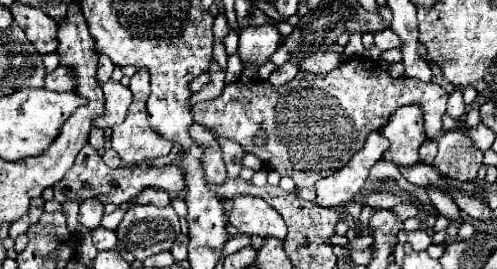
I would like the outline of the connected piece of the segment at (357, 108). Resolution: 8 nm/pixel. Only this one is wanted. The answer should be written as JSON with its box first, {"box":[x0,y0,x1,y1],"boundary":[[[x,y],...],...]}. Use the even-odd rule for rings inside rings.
{"box":[192,58,448,188],"boundary":[[[346,58],[338,68],[326,74],[304,74],[300,72],[292,82],[270,88],[270,84],[258,80],[250,86],[242,82],[232,82],[224,86],[224,92],[206,102],[198,102],[192,106],[194,122],[208,128],[216,138],[228,138],[238,142],[246,152],[258,156],[270,170],[276,170],[280,176],[290,176],[296,182],[296,188],[312,188],[320,178],[330,176],[332,172],[340,170],[348,164],[350,156],[358,152],[368,134],[380,130],[394,114],[396,108],[406,104],[416,104],[422,108],[424,114],[424,132],[428,140],[442,136],[442,116],[446,112],[448,94],[434,82],[422,82],[416,78],[390,78],[374,60],[370,58]],[[258,130],[266,130],[268,140],[264,146],[254,146],[252,136]]]}

